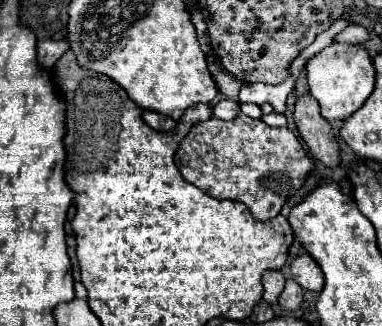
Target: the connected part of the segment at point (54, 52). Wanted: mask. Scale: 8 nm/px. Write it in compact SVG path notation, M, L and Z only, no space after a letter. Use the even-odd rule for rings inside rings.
M46 39L38 43L38 63L44 69L52 69L54 63L70 49L68 41L54 41L54 39Z

